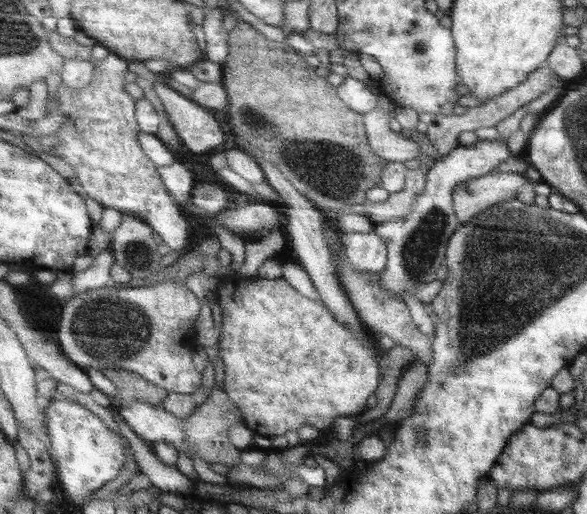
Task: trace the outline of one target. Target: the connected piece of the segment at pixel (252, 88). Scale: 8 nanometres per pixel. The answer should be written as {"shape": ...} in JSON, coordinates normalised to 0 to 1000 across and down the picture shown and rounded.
{"shape":[[[407,31],[407,37],[411,39],[409,51],[404,51],[399,58],[394,62],[394,107],[390,113],[390,119],[382,125],[383,130],[383,152],[382,152],[382,163],[385,167],[385,173],[390,175],[390,189],[394,195],[394,206],[388,214],[392,228],[394,228],[394,241],[399,253],[402,255],[402,261],[405,261],[405,270],[424,276],[424,282],[436,282],[438,286],[443,286],[445,290],[450,290],[458,304],[458,309],[463,309],[463,315],[468,315],[482,333],[484,339],[489,339],[489,344],[521,379],[526,381],[537,395],[540,395],[545,401],[552,403],[562,403],[562,405],[583,405],[589,399],[624,399],[629,391],[629,374],[634,370],[634,366],[641,366],[644,360],[652,358],[652,339],[658,331],[658,325],[666,317],[661,309],[656,309],[652,304],[647,304],[637,290],[632,278],[632,265],[625,247],[624,228],[615,218],[606,218],[596,202],[591,200],[584,193],[579,181],[579,171],[569,171],[566,163],[562,163],[562,156],[559,156],[559,150],[545,148],[542,140],[538,140],[538,130],[532,128],[528,121],[525,121],[525,115],[520,107],[516,107],[513,101],[508,101],[504,93],[499,89],[491,88],[487,82],[470,82],[467,78],[460,78],[460,74],[453,74],[436,51],[429,51],[426,43],[417,43],[412,39],[412,35]]]}

